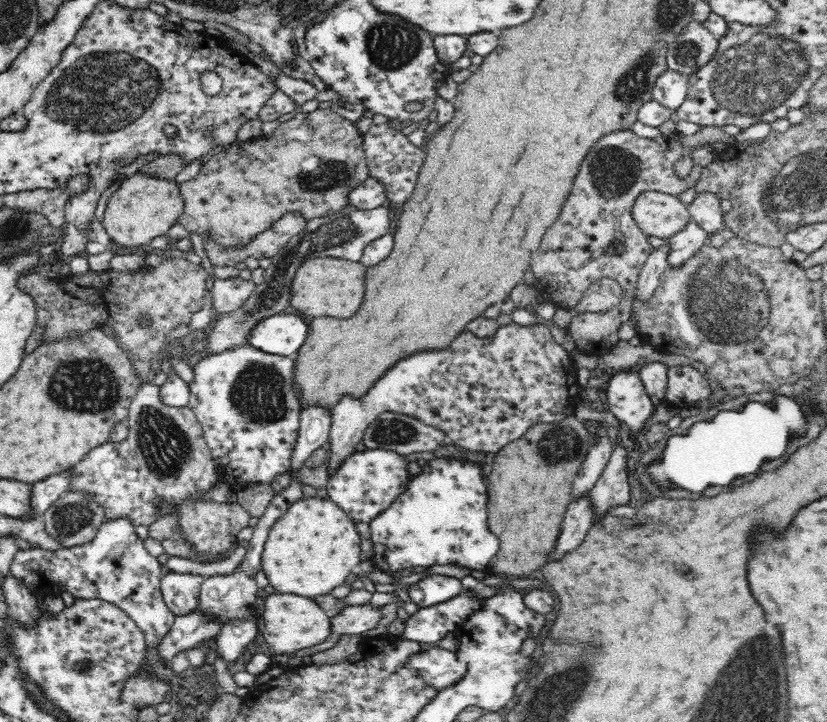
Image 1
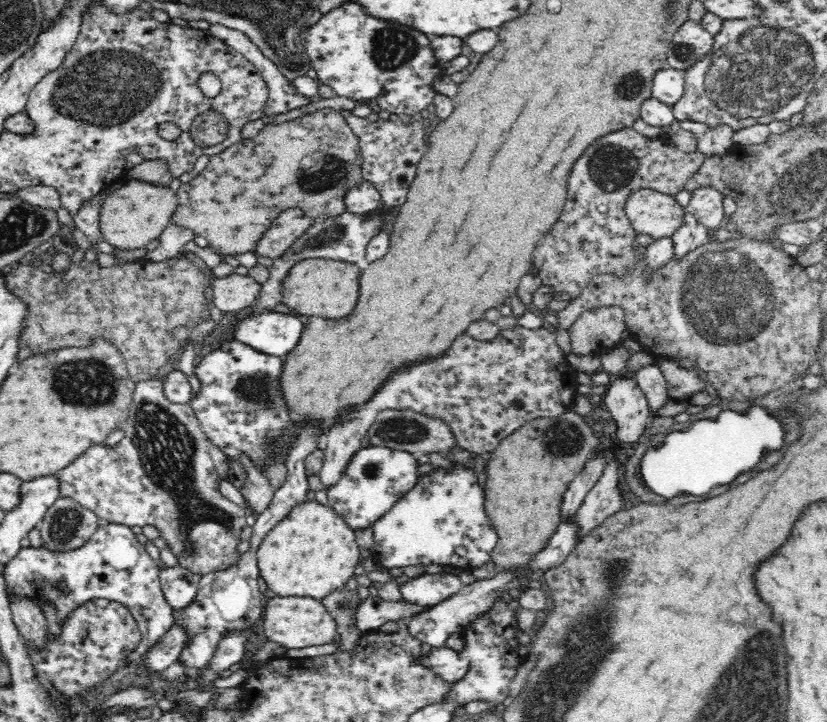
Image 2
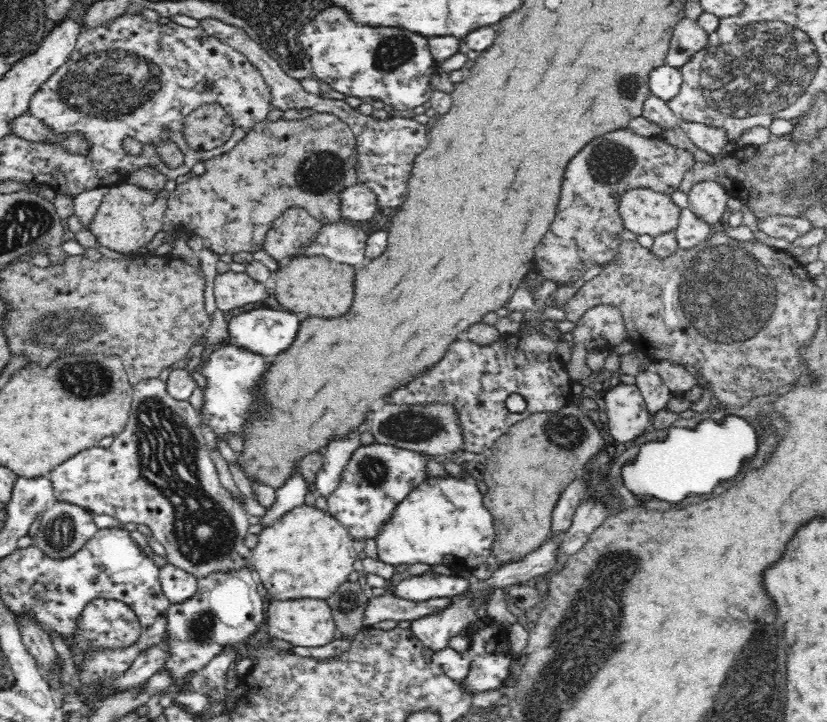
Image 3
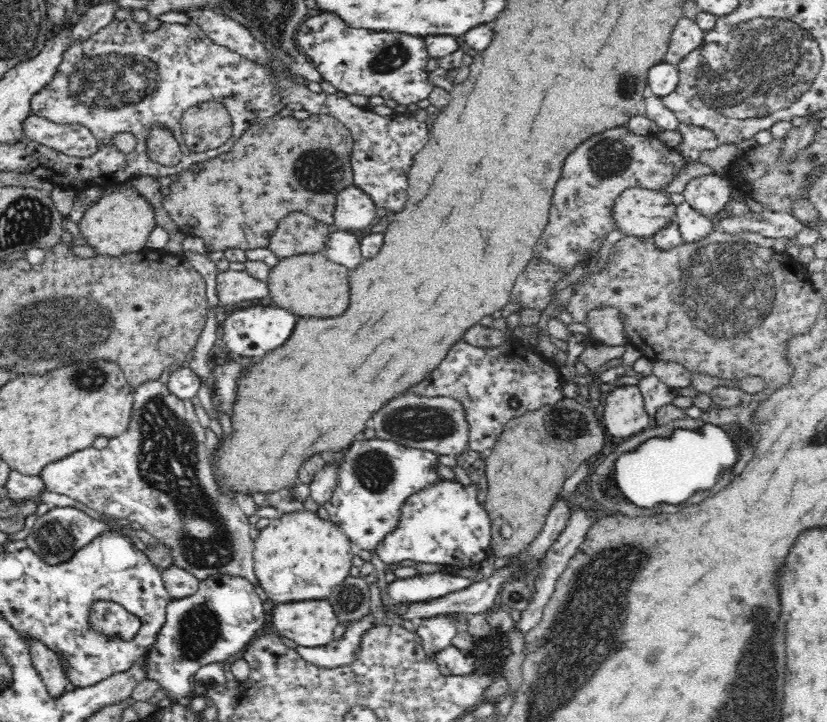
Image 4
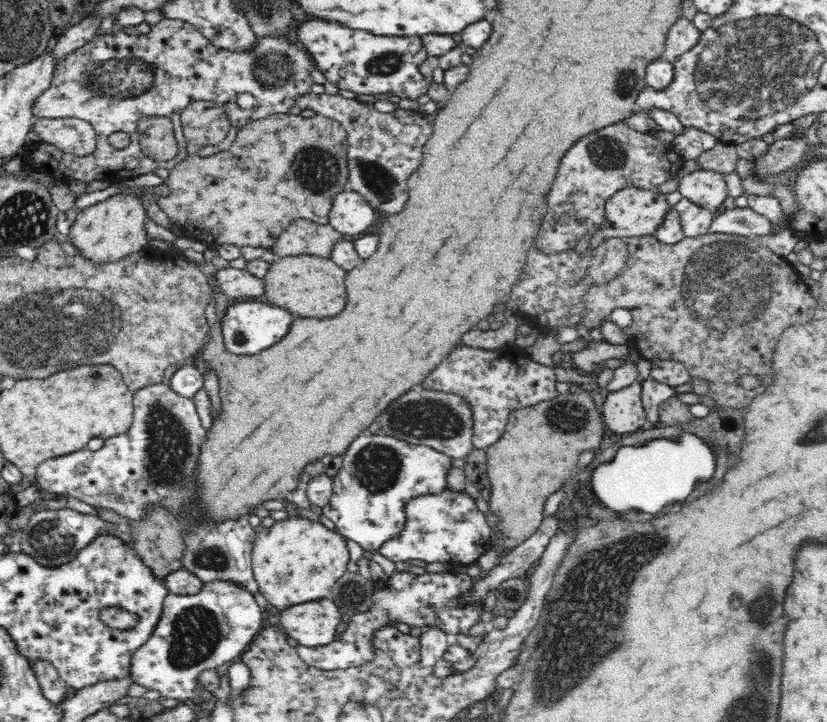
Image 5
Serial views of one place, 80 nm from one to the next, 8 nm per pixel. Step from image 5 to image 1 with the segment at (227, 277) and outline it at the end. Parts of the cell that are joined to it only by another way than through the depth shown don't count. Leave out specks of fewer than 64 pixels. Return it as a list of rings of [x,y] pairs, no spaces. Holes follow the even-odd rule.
[[[240,276],[226,279],[216,278],[211,288],[214,312],[224,314],[242,308],[246,300],[254,294],[256,286],[252,279],[244,280]]]

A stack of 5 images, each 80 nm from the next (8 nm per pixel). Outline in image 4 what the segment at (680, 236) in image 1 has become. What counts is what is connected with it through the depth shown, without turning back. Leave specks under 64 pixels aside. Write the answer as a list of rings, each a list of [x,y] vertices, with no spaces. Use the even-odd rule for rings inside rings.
[[[684,201],[675,206],[675,218],[684,242],[696,242],[713,232],[712,218]]]

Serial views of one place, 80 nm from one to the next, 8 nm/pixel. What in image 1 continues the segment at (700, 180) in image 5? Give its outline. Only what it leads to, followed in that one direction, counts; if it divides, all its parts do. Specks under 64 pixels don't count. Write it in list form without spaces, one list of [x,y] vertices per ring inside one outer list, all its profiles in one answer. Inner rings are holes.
[[[699,192],[687,209],[691,218],[710,235],[721,230],[724,223],[724,213],[722,213],[720,197],[717,194]]]

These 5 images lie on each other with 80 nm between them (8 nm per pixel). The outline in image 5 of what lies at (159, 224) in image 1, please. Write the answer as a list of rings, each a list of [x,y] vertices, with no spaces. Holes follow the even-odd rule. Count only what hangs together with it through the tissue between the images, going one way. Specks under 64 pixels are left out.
[[[120,193],[111,197],[96,199],[92,206],[87,206],[77,213],[76,220],[70,225],[70,244],[80,252],[79,257],[94,264],[116,262],[132,252],[139,252],[148,246],[146,221],[143,203],[132,194]]]

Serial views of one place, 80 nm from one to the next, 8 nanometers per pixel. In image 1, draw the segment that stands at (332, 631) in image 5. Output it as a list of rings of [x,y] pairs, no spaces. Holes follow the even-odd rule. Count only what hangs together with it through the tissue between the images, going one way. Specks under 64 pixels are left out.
[[[273,593],[266,598],[262,612],[262,634],[265,648],[272,648],[275,654],[284,655],[318,646],[332,635],[332,619],[314,599],[304,596]]]

